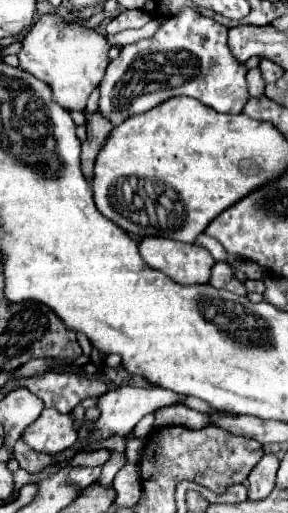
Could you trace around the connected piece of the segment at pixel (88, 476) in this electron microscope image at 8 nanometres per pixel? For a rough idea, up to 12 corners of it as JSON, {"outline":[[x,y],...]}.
{"outline":[[100,468],[70,470],[68,482],[78,490],[100,478]]}

